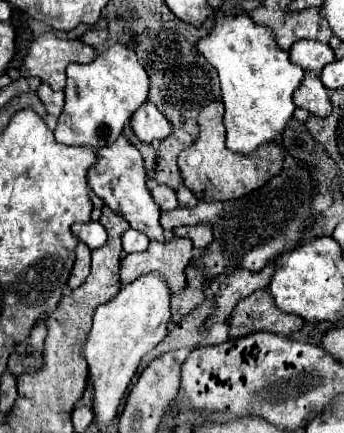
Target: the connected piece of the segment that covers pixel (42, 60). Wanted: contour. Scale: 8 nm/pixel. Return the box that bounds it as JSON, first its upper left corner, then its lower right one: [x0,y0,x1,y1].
[20,32,96,90]

